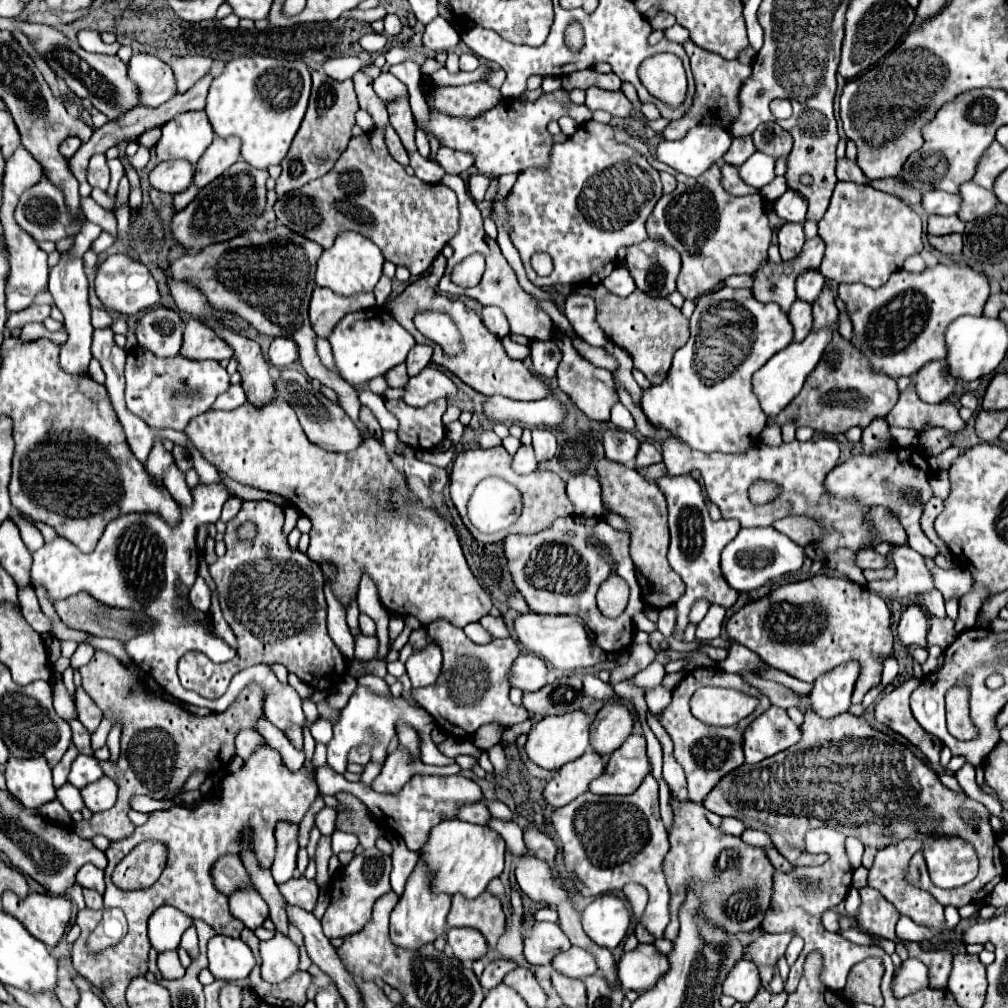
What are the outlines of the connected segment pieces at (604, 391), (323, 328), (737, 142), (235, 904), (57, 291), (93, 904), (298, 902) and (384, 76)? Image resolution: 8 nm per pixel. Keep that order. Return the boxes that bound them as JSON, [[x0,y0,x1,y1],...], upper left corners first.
[[552,329,618,421],[310,287,376,339],[724,137,756,167],[228,887,268,931],[48,253,92,373],[84,889,102,909],[278,877,318,911],[374,73,408,103]]

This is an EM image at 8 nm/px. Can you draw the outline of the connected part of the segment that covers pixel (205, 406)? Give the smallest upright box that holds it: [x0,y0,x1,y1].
[126,349,230,431]

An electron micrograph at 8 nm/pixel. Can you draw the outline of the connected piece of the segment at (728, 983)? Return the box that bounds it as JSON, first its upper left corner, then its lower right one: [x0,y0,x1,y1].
[722,959,760,1001]

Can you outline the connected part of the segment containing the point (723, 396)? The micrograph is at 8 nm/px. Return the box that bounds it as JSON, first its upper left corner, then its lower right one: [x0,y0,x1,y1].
[642,287,792,453]

